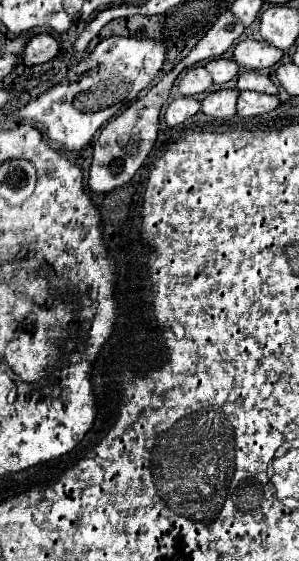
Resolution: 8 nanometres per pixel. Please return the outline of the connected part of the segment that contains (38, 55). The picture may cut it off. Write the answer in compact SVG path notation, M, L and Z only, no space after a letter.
M42 33L42 35L36 35L32 37L26 47L24 47L24 63L26 65L42 65L42 63L48 63L52 61L58 53L60 53L60 43L48 35L48 33Z

